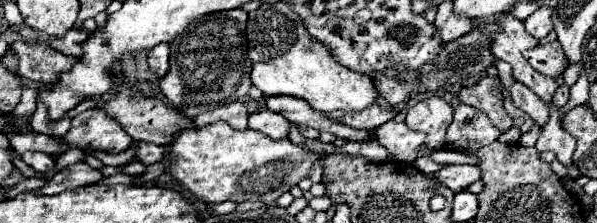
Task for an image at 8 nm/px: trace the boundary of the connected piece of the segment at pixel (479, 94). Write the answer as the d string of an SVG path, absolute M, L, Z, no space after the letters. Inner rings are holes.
M485 77L479 81L479 85L469 89L463 87L463 91L459 93L459 101L485 111L495 127L501 127L505 123L508 123L508 129L513 126L512 118L503 109L501 81L497 77Z

